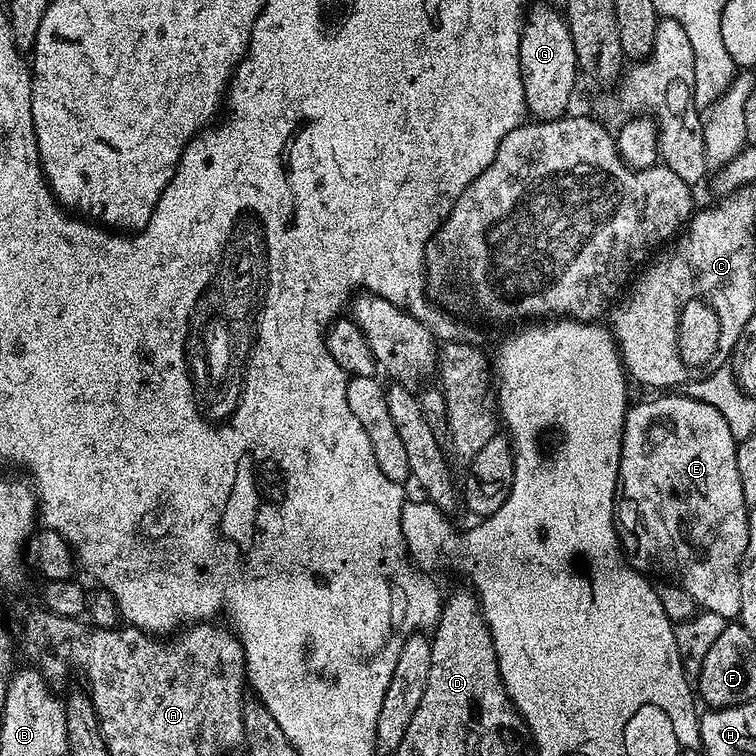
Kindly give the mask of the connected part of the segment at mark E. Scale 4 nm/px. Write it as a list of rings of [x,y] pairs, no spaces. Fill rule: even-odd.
[[[677,393],[658,394],[656,398],[633,403],[627,412],[623,428],[623,444],[619,460],[619,482],[616,484],[616,521],[618,535],[622,545],[623,555],[629,564],[637,570],[649,570],[648,568],[660,567],[662,571],[669,572],[669,577],[674,578],[675,583],[686,590],[697,602],[697,605],[705,611],[720,614],[728,622],[735,621],[740,615],[742,606],[741,576],[742,568],[722,568],[730,566],[732,556],[736,556],[736,550],[742,550],[742,546],[748,546],[748,522],[742,522],[742,508],[749,508],[750,505],[744,501],[742,494],[741,479],[738,476],[736,446],[737,441],[730,433],[729,423],[721,414],[720,410],[714,409],[709,403],[694,399],[691,395],[676,396]],[[632,500],[634,504],[633,518],[627,516],[628,503]]]

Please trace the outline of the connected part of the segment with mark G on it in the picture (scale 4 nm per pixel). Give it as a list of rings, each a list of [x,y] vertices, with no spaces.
[[[536,4],[533,8],[531,5],[530,11],[524,18],[524,28],[520,31],[520,73],[527,115],[537,121],[561,119],[569,111],[568,103],[571,102],[572,91],[576,88],[576,71],[578,65],[567,19],[561,13],[559,16],[548,4]]]

